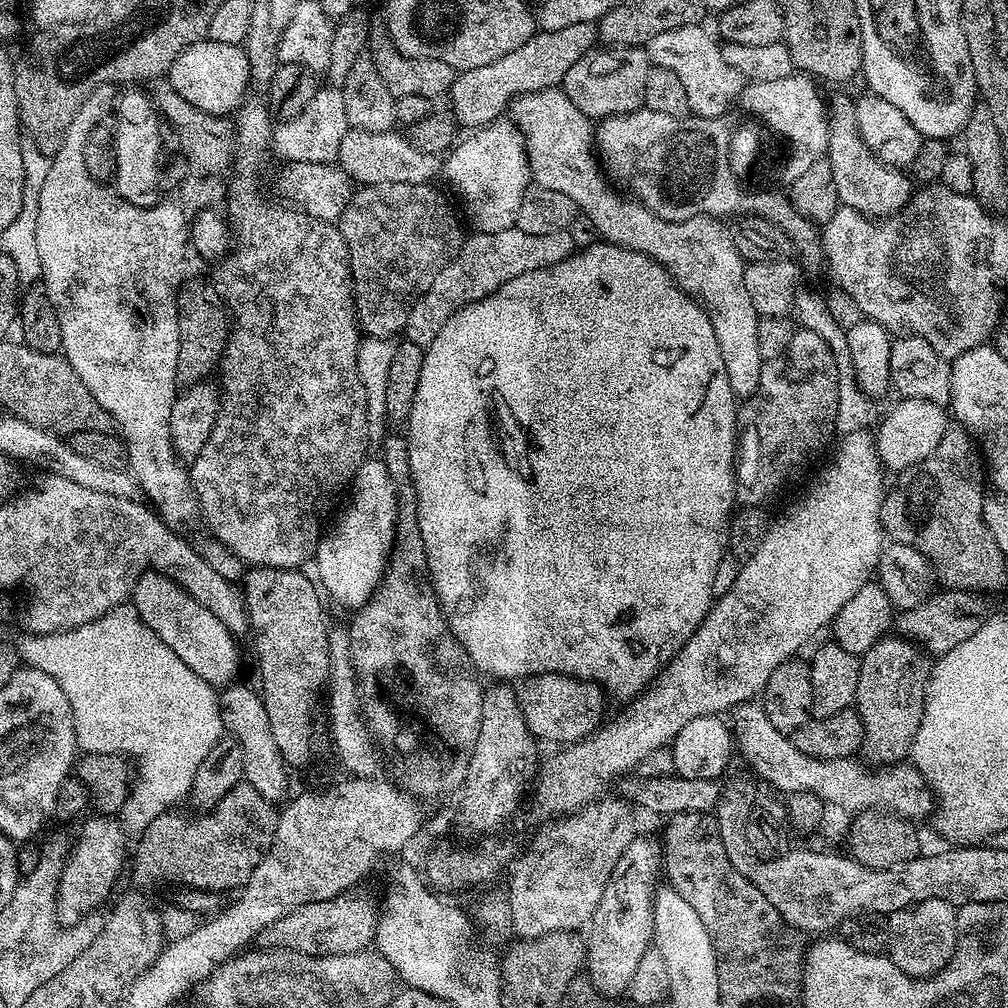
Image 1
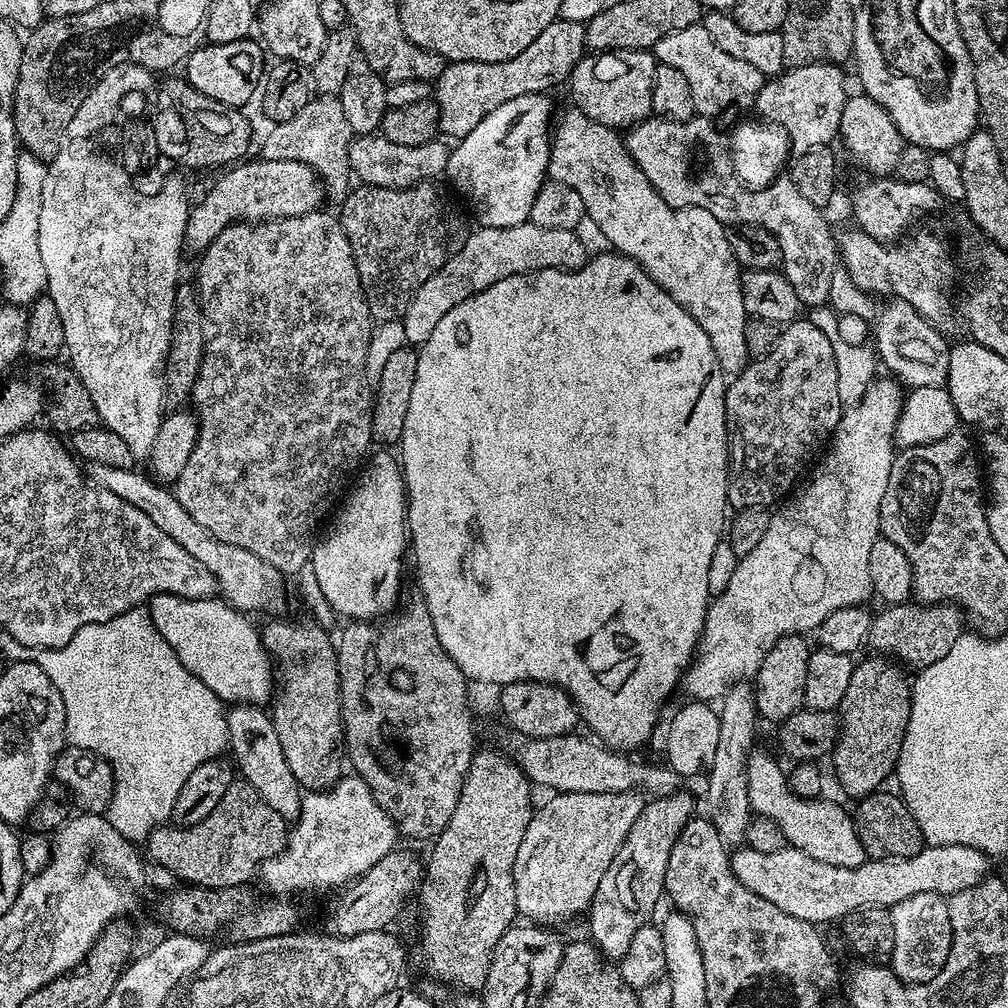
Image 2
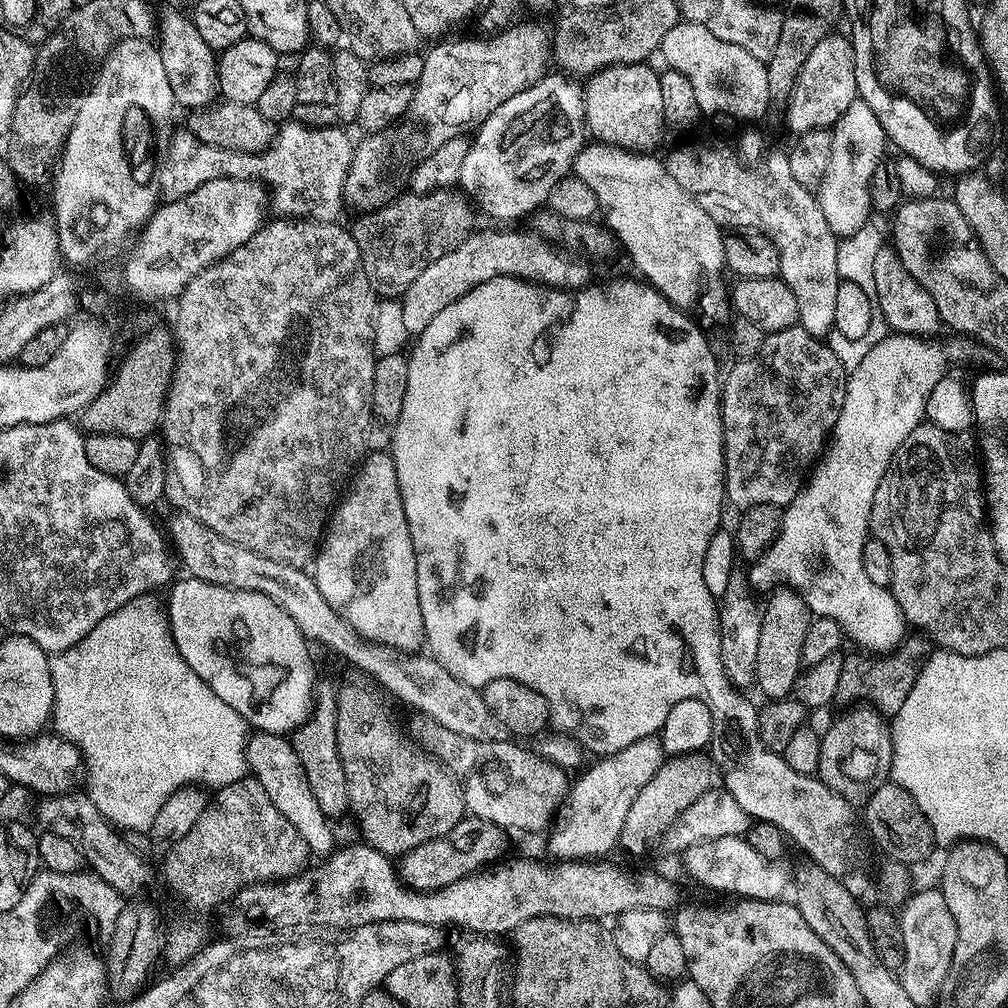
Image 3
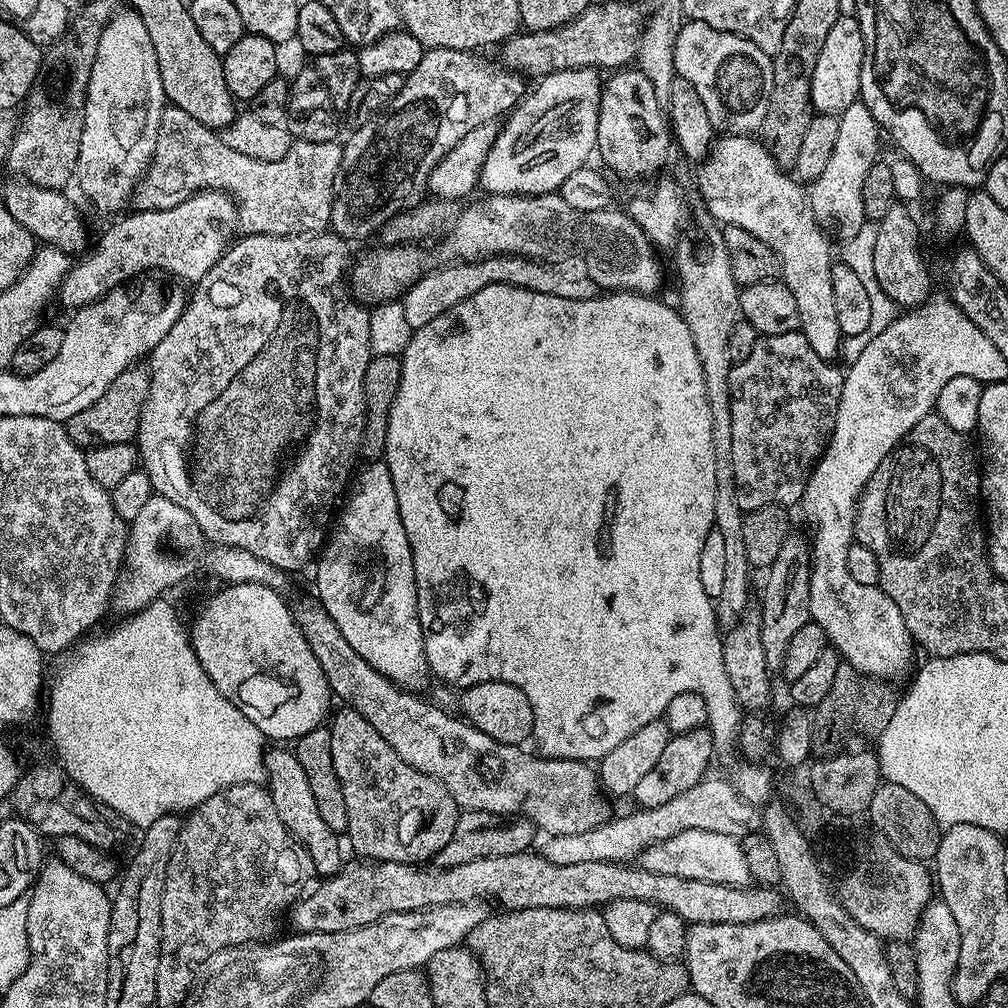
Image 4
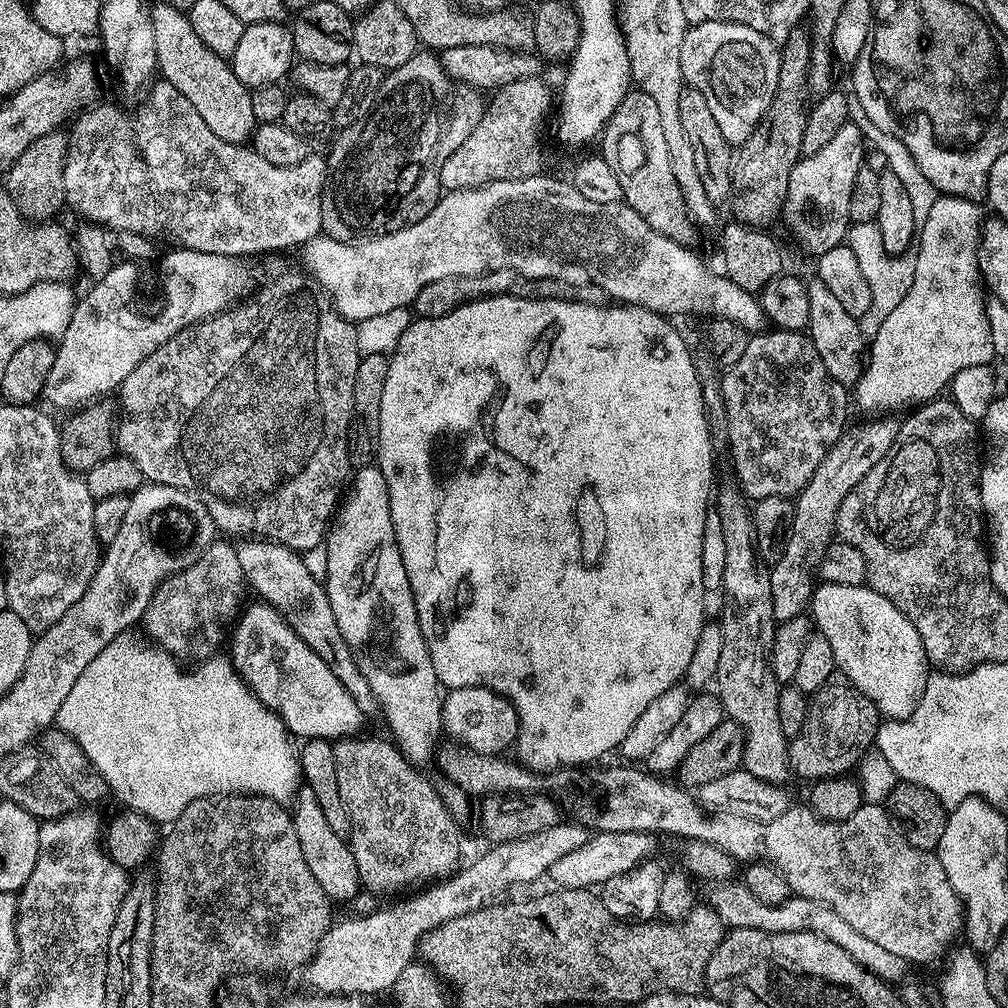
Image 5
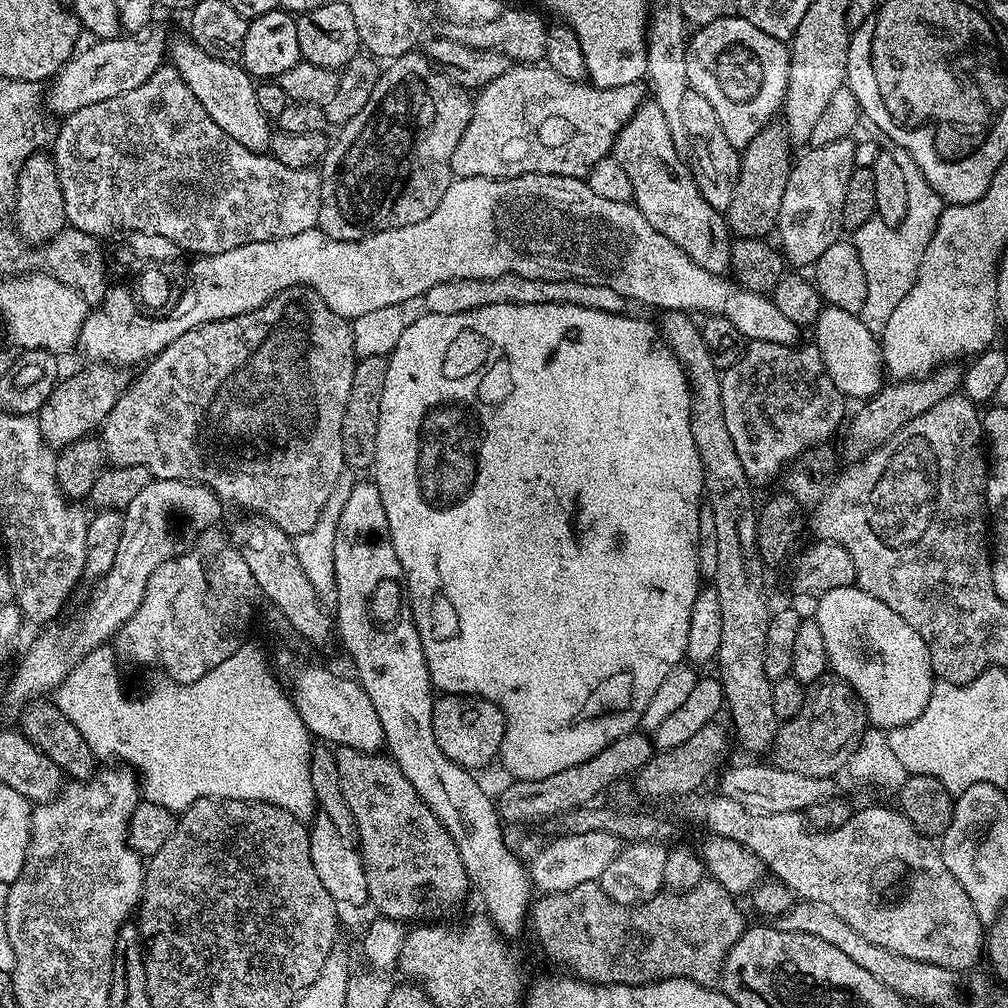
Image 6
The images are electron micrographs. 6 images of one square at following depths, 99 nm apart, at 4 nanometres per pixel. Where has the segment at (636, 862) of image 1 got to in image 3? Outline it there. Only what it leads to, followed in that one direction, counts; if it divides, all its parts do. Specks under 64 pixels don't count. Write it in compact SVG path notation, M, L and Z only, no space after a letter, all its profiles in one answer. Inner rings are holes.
M704 754L665 759L658 774L654 774L654 778L650 778L650 782L642 786L638 798L634 798L633 804L630 805L626 814L626 826L622 826L619 847L625 848L632 856L640 856L651 844L659 845L676 819L713 787L712 772L714 773L713 761Z

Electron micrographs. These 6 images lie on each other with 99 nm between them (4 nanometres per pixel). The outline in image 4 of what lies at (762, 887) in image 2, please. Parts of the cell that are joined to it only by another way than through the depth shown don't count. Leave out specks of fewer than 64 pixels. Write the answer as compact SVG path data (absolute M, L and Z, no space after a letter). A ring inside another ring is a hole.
M682 830L670 838L657 840L639 853L638 864L654 874L674 874L680 878L730 884L739 888L751 885L754 880L740 840L735 836L714 834L710 830Z

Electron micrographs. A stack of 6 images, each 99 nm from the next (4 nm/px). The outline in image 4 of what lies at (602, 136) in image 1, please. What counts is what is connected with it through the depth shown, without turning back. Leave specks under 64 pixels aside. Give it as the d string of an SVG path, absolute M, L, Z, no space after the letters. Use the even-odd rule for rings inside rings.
M728 134L720 139L713 143L712 151L699 161L697 168L700 169L696 172L696 188L700 191L705 206L708 207L710 212L708 214L713 221L721 225L733 224L742 226L742 230L750 230L754 238L762 238L766 246L775 250L779 257L778 272L782 282L798 301L800 319L798 331L804 335L806 342L810 342L810 347L818 353L818 358L835 361L840 356L842 337L838 326L838 306L834 306L834 286L832 285L834 257L832 257L832 248L828 245L829 233L825 232L816 221L812 204L808 201L807 191L802 187L801 181L781 168L780 163L759 139L748 134Z

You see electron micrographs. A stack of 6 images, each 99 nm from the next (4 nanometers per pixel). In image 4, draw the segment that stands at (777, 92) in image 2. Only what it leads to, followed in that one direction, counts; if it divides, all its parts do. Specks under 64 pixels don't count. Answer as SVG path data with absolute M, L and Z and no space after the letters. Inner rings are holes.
M841 14L834 22L830 34L826 34L826 42L822 42L822 50L818 50L816 65L810 78L811 107L817 113L830 112L839 114L846 106L860 100L860 79L866 51L866 36L860 33L860 24L854 17Z

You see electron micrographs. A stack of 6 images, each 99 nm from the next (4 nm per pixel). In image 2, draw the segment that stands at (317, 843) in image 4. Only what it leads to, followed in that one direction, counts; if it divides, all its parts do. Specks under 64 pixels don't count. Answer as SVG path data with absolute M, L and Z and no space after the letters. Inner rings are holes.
M232 704L226 715L231 759L239 775L247 784L254 786L254 790L258 790L258 798L262 798L266 806L278 810L282 819L289 822L299 820L302 789L286 762L286 754L282 754L282 742L278 742L271 715L263 707L254 704Z

